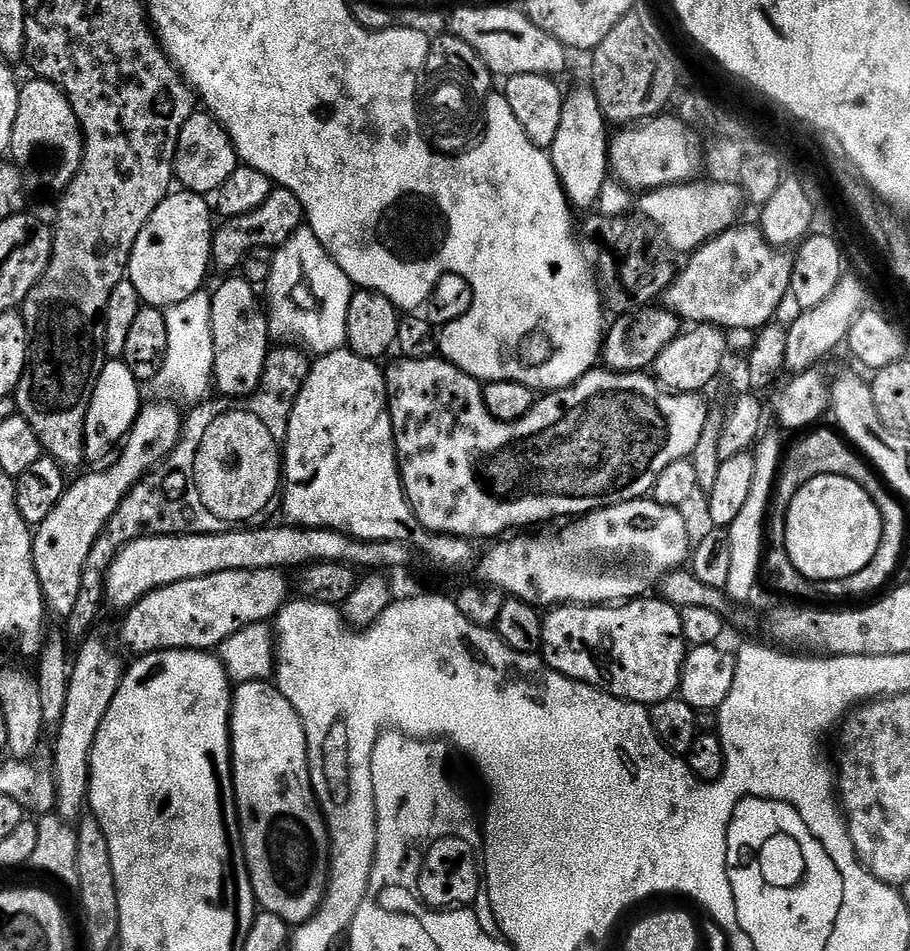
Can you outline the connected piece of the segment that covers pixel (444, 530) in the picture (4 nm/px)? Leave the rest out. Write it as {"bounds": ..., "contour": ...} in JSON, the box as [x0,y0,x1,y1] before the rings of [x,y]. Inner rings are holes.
{"bounds":[386,358,709,542],"contour":[[[400,358],[398,360],[397,364],[387,365],[386,375],[388,378],[388,409],[392,415],[392,429],[396,439],[396,459],[400,461],[400,476],[404,479],[404,492],[408,496],[408,501],[418,522],[422,522],[422,526],[428,532],[441,536],[463,536],[465,540],[473,542],[484,540],[487,536],[500,538],[513,530],[528,530],[531,529],[528,528],[531,524],[544,524],[547,520],[558,519],[559,516],[579,518],[587,513],[595,512],[597,508],[609,508],[611,504],[621,504],[627,500],[647,497],[655,489],[658,478],[662,474],[662,470],[666,470],[666,466],[691,457],[702,435],[703,426],[706,425],[709,410],[709,405],[703,404],[699,395],[670,392],[643,371],[593,370],[568,388],[541,395],[530,410],[530,414],[526,414],[514,422],[502,422],[498,418],[494,418],[494,414],[490,414],[490,410],[486,410],[481,381],[458,370],[450,361],[443,358]]]}

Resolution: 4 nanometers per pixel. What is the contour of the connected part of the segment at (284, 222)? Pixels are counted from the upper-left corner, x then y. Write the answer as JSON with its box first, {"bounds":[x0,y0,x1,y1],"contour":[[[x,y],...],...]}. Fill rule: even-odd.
{"bounds":[212,186,305,270],"contour":[[[279,186],[273,187],[270,198],[266,198],[266,202],[262,202],[262,206],[258,210],[254,210],[250,214],[225,219],[213,231],[212,258],[218,258],[215,267],[220,269],[222,266],[230,266],[233,270],[236,270],[243,265],[244,259],[255,248],[271,248],[273,250],[280,248],[302,227],[305,220],[304,207],[302,202],[298,202],[298,194]],[[222,231],[228,232],[228,256],[226,256],[226,252],[218,252],[218,250],[222,250],[222,246],[218,246]]]}

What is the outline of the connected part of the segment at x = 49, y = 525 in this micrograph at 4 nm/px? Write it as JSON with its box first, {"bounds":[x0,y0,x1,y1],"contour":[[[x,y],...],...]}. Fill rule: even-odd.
{"bounds":[32,404,183,618],"contour":[[[150,404],[141,407],[140,415],[132,427],[129,438],[121,447],[122,454],[117,458],[116,465],[109,472],[85,471],[77,484],[69,483],[65,487],[62,498],[50,514],[38,525],[34,532],[32,553],[34,554],[34,566],[40,579],[40,585],[45,597],[61,612],[64,618],[71,616],[75,604],[78,603],[78,590],[82,590],[82,570],[86,566],[86,558],[90,558],[90,550],[94,550],[94,542],[104,533],[104,527],[110,522],[110,518],[118,510],[118,506],[128,496],[128,492],[143,480],[144,477],[163,463],[164,459],[173,452],[180,440],[183,431],[183,415],[172,404]]]}

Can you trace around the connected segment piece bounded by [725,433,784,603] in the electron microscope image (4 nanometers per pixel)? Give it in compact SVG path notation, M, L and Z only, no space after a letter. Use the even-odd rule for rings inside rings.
M765 433L755 445L753 456L755 458L753 485L746 504L742 506L741 513L727 528L730 542L730 571L725 591L731 601L742 602L748 599L759 586L762 576L763 561L766 551L766 533L768 515L776 488L779 470L782 466L784 446L774 434Z

